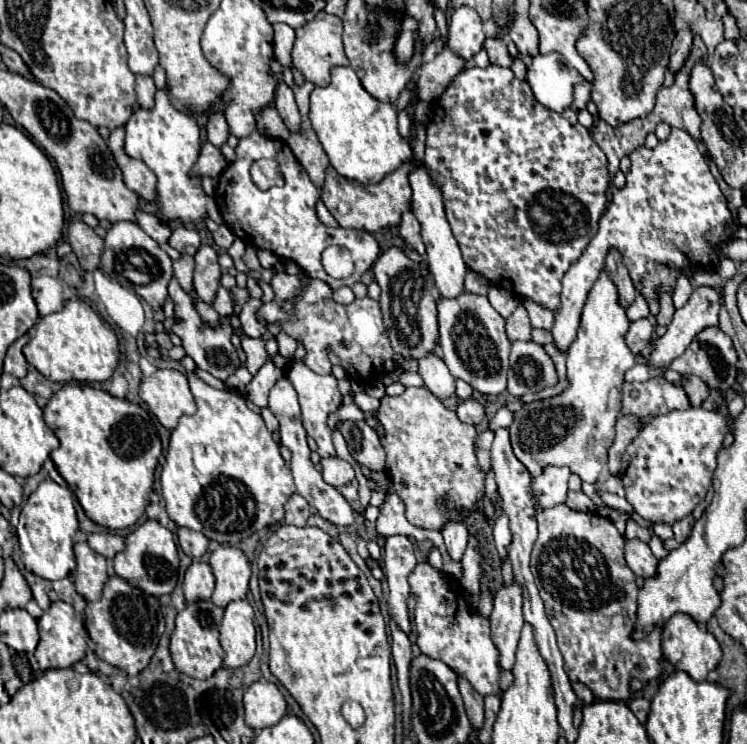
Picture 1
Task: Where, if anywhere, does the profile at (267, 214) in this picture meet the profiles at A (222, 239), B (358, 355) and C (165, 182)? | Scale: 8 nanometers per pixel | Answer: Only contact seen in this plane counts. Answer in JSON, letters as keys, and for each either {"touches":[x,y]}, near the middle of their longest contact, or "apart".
{"A":{"touches":[229,228]},"B":{"touches":[322,280]},"C":{"touches":[218,208]}}

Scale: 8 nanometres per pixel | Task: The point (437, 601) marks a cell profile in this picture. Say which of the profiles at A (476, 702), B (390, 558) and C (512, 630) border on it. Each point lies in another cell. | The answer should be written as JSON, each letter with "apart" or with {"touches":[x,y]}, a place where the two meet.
{"A":{"touches":[470,684]},"B":{"touches":[408,579]},"C":{"touches":[494,644]}}

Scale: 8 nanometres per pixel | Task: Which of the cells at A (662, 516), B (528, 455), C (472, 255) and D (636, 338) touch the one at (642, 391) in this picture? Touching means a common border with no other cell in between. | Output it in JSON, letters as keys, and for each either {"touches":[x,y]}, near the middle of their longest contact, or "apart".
{"A":{"touches":[666,413]},"B":{"touches":[622,396]},"C":"apart","D":"apart"}

